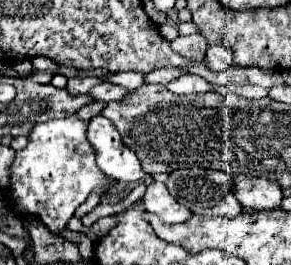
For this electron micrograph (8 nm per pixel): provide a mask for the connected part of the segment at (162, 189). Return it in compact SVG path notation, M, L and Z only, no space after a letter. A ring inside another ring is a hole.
M152 183L146 189L146 199L144 199L146 211L154 213L160 217L164 225L176 225L184 223L192 217L192 211L184 205L180 205L168 191L164 183Z

